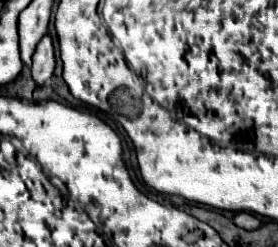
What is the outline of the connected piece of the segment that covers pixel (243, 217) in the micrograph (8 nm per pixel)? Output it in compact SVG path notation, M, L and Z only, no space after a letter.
M239 212L233 218L233 222L235 222L235 226L239 226L243 230L257 230L261 226L261 222L253 214L249 214L249 212Z

